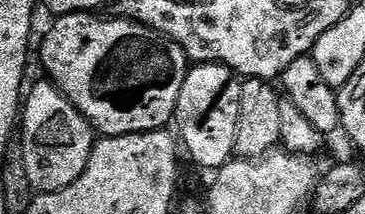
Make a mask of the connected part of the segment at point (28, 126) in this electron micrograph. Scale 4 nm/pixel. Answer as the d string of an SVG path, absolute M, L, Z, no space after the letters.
M42 81L26 91L25 105L21 110L21 141L25 152L25 172L31 187L48 194L73 184L73 180L85 172L97 138L91 123L81 112L77 112L75 105L59 93L50 81Z

